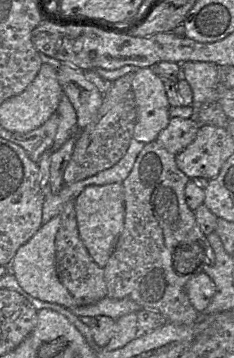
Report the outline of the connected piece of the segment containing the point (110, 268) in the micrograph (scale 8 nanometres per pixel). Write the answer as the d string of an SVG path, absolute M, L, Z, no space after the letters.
M156 140L145 144L137 156L129 176L122 182L124 188L125 219L123 230L114 251L103 267L107 288L106 297L111 299L130 299L141 308L154 310L162 314L169 323L193 325L201 317L191 305L186 294L186 283L202 273L200 264L193 273L179 275L173 268L173 253L185 243L198 243L201 247L199 258L202 264L212 265L215 256L207 237L201 231L194 212L189 208L185 198L185 187L190 178L176 164L176 155L167 151Z

